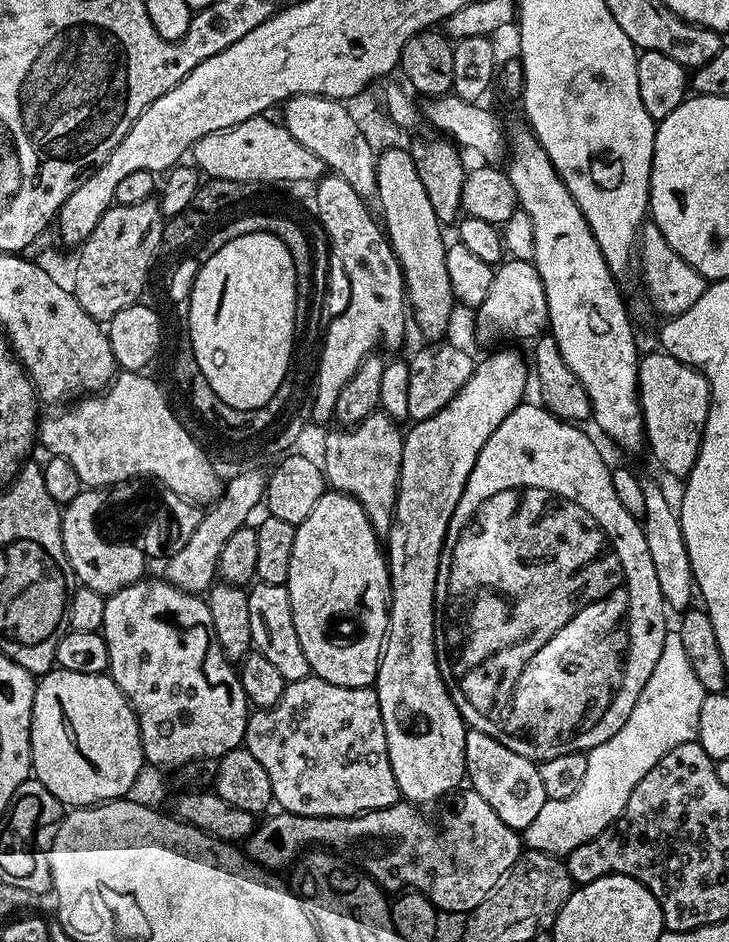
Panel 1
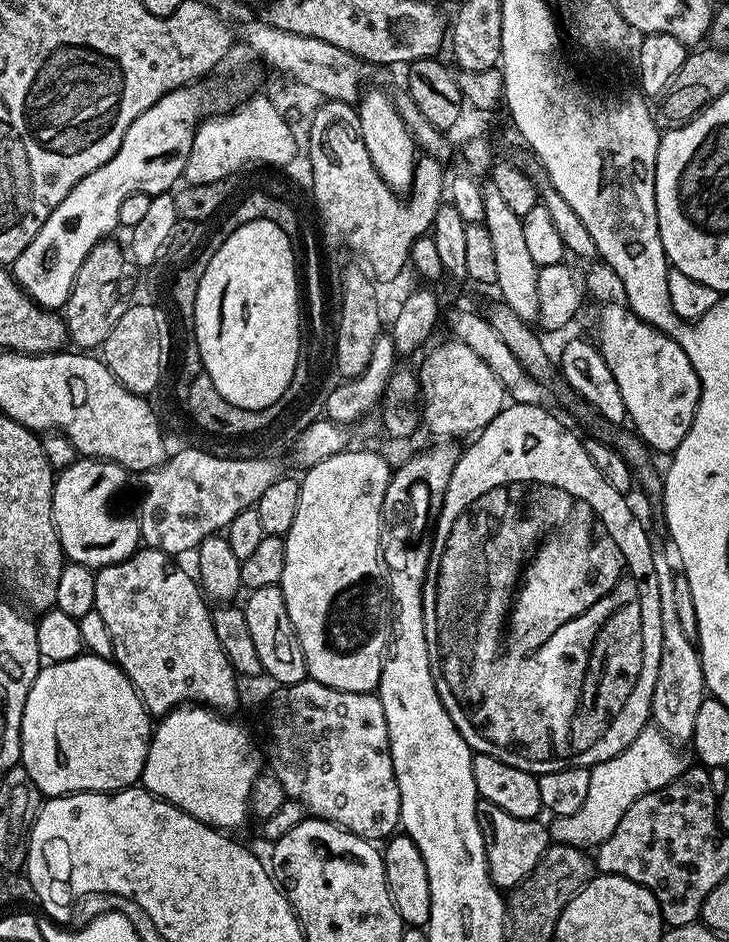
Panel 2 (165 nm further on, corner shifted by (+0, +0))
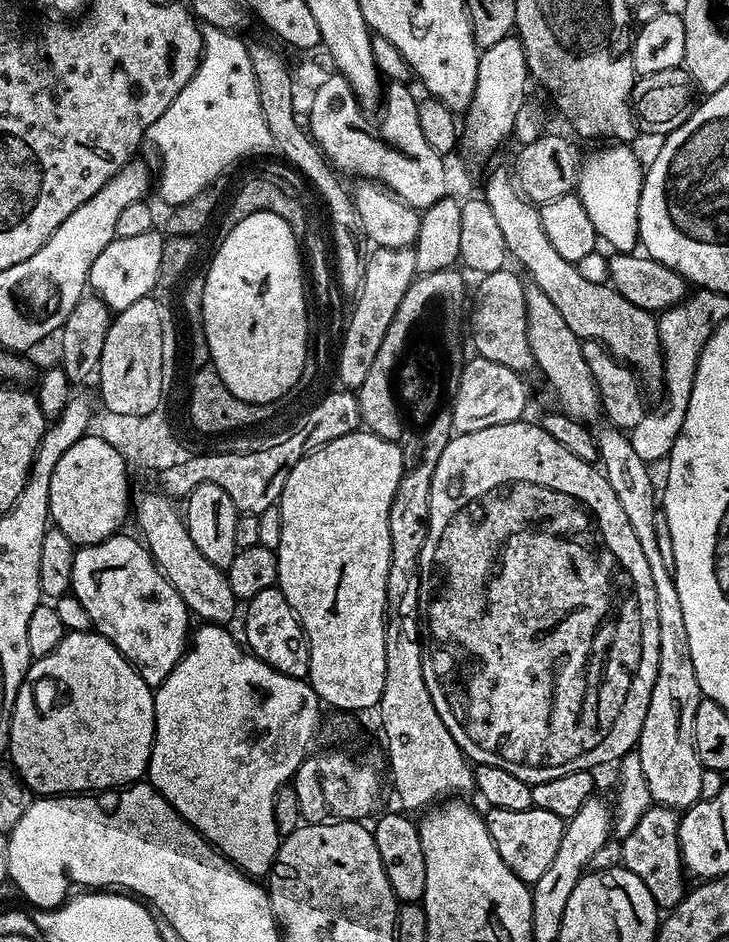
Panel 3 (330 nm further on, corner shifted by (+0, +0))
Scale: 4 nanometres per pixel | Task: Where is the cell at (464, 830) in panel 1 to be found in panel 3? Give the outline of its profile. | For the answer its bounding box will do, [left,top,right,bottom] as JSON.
[484,808,565,885]

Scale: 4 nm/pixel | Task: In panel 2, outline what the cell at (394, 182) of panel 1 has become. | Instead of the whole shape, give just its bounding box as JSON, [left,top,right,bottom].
[358,91,418,194]

